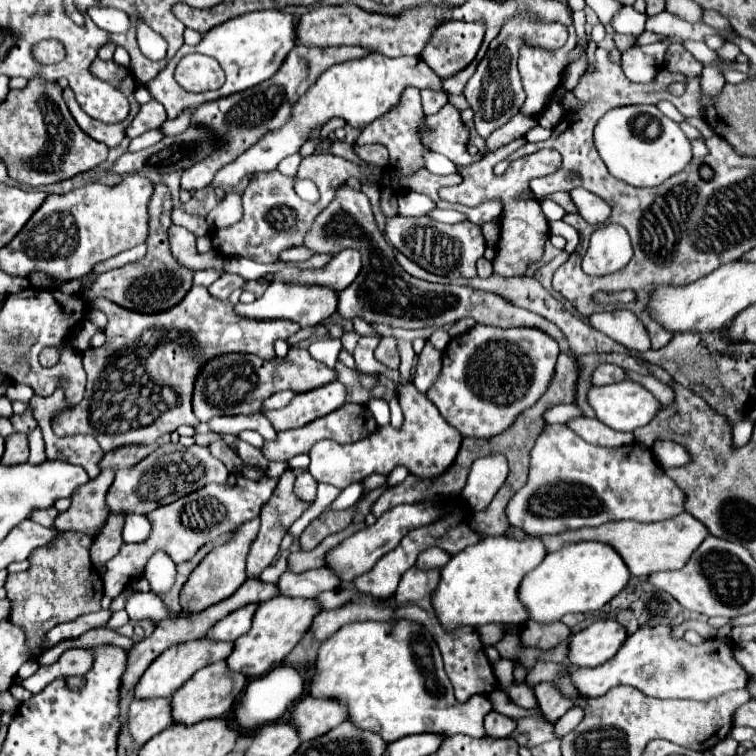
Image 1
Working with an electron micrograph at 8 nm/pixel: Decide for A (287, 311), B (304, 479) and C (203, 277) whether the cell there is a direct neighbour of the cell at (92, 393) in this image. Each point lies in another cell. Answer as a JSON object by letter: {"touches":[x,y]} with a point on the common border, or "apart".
{"A":{"touches":[266,318]},"B":"apart","C":{"touches":[200,285]}}

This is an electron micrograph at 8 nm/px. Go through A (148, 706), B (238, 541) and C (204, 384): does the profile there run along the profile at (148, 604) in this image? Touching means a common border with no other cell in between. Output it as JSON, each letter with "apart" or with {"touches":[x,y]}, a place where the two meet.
{"A":"apart","B":{"touches":[188,610]},"C":"apart"}

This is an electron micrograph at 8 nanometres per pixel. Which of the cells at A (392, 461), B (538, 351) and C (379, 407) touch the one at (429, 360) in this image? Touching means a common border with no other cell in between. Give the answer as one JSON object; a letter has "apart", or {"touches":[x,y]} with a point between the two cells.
{"A":{"touches":[417,388]},"B":{"touches":[440,373]},"C":"apart"}

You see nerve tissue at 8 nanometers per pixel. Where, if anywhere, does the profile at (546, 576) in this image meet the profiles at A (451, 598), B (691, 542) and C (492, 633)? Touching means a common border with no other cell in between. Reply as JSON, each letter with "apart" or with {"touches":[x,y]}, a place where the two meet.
{"A":{"touches":[520,583]},"B":{"touches":[598,542]},"C":"apart"}

